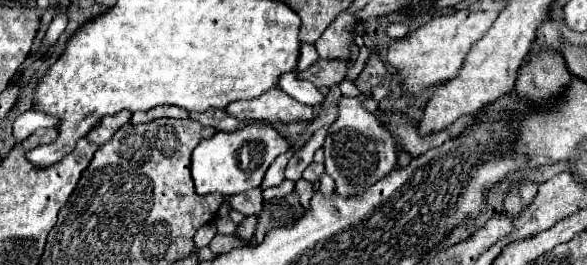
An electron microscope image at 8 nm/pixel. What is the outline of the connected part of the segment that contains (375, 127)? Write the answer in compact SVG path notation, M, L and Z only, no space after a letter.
M341 97L335 105L337 119L329 125L325 137L325 171L335 179L335 191L343 195L357 195L367 185L385 177L397 163L393 137L381 129L373 113L363 109L359 99Z

